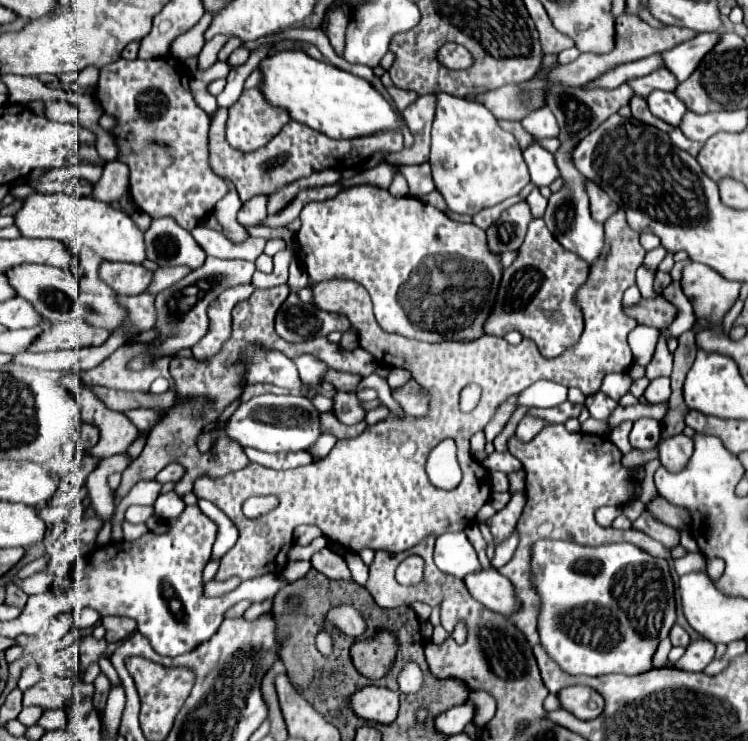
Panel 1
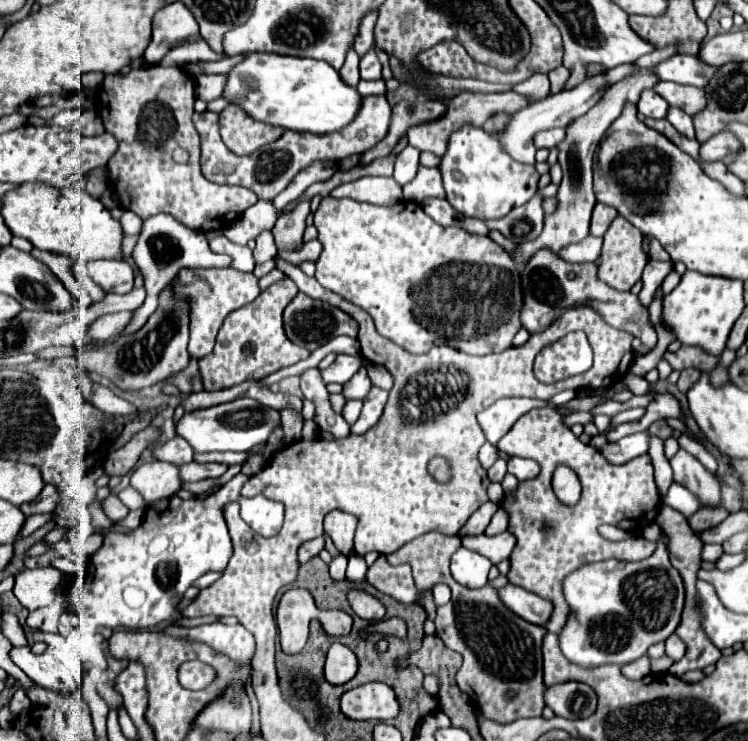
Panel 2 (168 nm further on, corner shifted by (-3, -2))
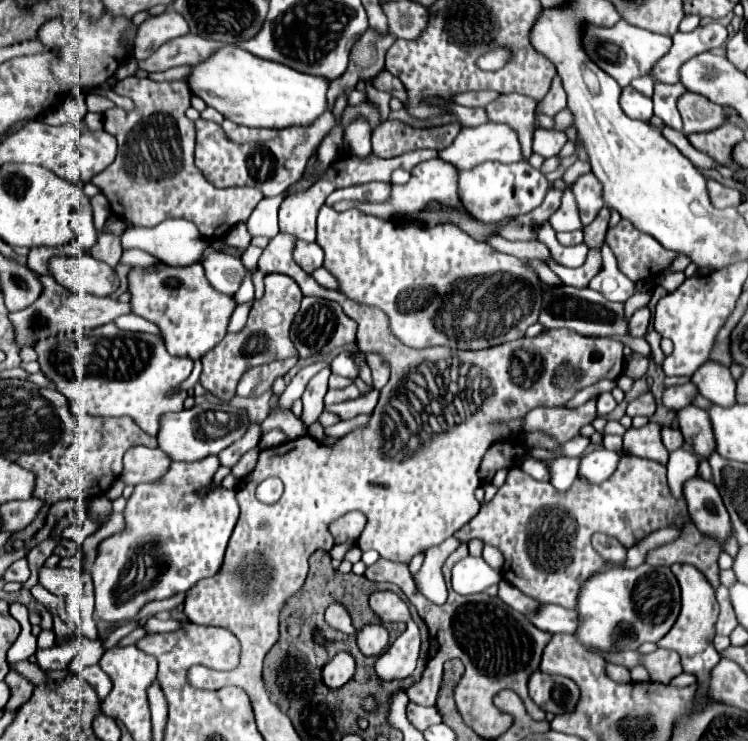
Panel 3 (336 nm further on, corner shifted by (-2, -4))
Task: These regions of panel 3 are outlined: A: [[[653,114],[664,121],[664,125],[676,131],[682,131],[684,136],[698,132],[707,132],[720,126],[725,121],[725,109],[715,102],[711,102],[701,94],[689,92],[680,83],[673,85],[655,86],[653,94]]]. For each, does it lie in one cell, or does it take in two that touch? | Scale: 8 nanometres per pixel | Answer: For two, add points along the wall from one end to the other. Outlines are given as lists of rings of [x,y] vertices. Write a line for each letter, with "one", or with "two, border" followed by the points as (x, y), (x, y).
A: two, border (686, 91), (676, 101), (679, 116), (682, 120), (681, 130)

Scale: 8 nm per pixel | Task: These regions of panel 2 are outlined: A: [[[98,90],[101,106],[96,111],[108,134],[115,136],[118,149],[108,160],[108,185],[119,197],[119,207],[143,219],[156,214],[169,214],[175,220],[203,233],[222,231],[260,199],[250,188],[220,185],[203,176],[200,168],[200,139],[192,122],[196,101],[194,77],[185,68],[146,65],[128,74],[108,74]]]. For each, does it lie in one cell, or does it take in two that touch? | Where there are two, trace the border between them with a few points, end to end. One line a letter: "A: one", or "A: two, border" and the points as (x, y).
A: one

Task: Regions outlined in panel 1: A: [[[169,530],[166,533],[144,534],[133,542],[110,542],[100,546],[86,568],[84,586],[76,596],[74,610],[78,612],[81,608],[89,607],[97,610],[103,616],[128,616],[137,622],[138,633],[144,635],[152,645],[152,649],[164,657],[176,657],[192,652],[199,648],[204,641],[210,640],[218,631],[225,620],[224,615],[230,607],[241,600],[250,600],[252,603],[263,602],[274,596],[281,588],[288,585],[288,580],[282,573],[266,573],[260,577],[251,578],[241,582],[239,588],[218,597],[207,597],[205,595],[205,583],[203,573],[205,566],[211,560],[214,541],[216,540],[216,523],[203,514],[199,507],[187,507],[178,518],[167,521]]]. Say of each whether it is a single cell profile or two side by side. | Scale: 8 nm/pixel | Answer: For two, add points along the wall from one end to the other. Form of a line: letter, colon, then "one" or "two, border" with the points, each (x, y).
A: one

